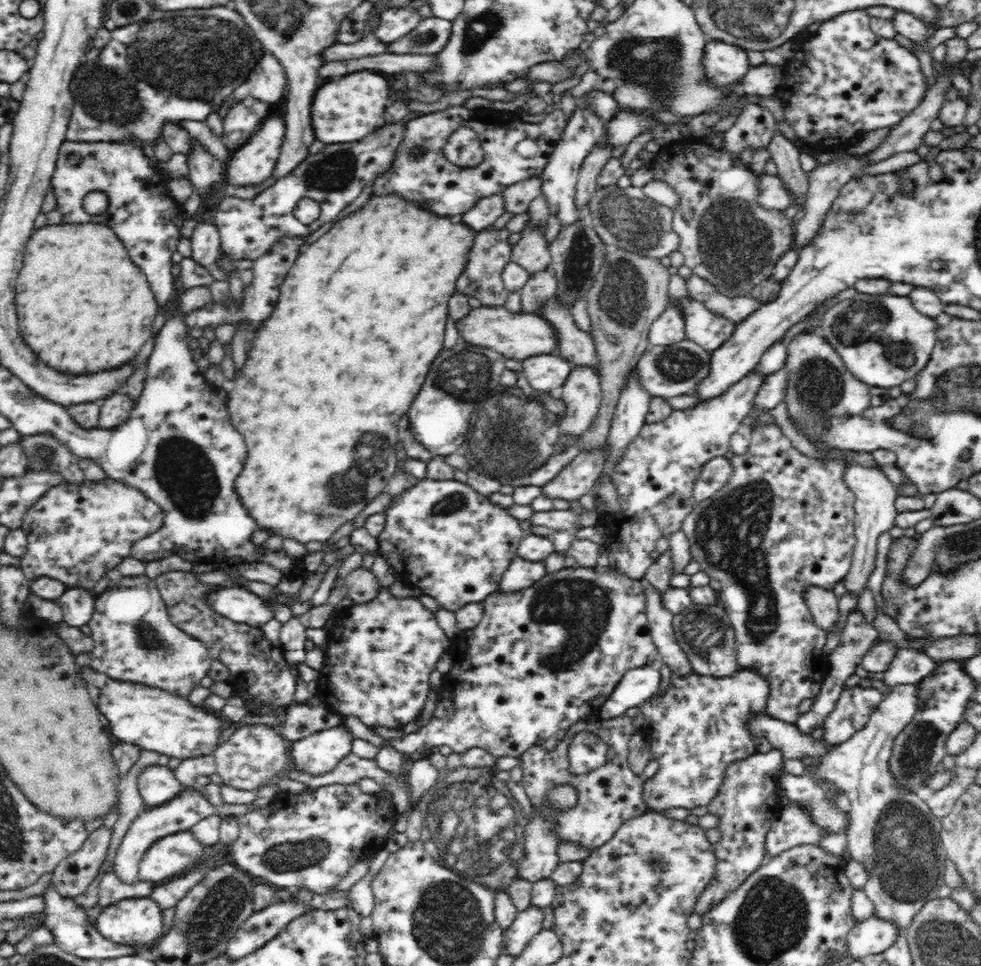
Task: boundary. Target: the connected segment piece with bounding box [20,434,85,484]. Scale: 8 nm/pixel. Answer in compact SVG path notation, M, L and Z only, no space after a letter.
M24 434L20 438L20 447L28 457L28 470L58 471L64 475L66 482L84 482L84 472L79 467L80 458L74 456L55 434Z

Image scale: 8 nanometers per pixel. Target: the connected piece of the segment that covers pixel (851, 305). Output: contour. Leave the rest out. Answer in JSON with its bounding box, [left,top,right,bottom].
[818,292,937,389]

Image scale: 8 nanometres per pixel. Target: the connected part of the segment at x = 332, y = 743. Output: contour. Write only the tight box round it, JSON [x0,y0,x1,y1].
[291,724,353,776]

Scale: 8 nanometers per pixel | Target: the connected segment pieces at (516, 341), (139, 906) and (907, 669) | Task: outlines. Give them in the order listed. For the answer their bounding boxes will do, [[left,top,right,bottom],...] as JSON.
[[455,306,558,361],[95,897,162,947],[855,648,938,688]]

